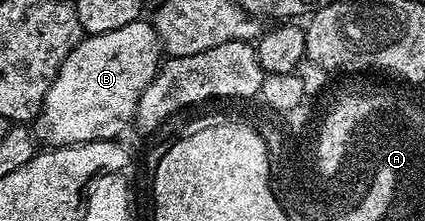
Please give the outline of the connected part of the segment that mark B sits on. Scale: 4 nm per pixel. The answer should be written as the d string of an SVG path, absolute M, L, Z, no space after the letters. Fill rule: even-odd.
M140 19L117 27L117 31L105 31L84 36L79 44L69 51L61 63L59 73L53 79L49 91L43 100L43 133L51 140L52 146L80 145L86 141L110 141L122 138L127 124L135 120L135 111L145 87L155 78L161 64L161 46L154 24L150 20Z

